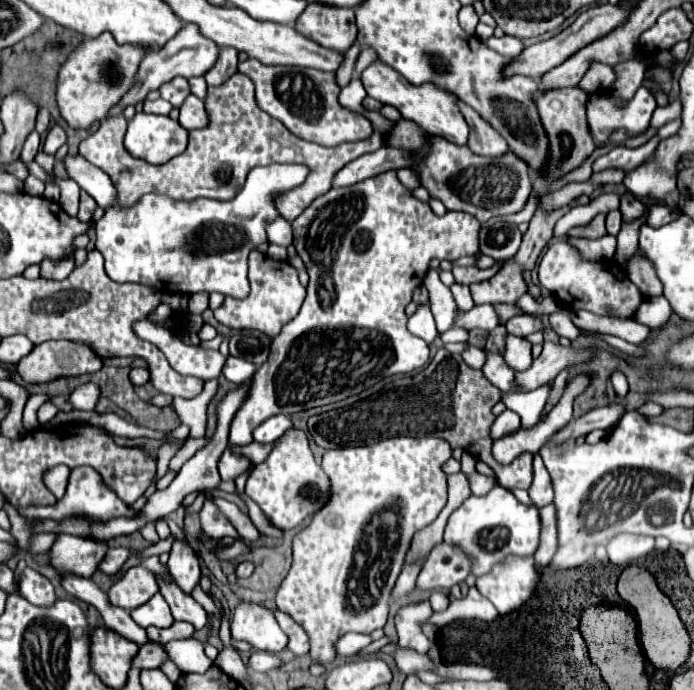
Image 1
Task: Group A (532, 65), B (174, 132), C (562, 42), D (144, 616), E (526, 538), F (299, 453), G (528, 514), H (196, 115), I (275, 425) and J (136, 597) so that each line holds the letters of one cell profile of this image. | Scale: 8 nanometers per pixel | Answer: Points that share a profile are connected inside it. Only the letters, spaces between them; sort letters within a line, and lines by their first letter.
A C
B
D
E G
F
H
I
J

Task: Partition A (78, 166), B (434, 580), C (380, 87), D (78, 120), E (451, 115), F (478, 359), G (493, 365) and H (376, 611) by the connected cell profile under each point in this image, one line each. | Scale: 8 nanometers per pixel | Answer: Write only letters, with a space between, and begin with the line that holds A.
A
B
C E
D
F
G
H

